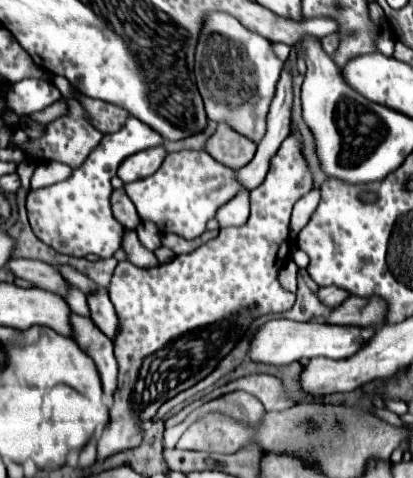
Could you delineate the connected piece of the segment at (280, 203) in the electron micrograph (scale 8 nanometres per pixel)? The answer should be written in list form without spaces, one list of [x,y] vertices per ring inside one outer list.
[[[291,124],[291,132],[273,156],[263,184],[251,190],[251,216],[243,226],[221,228],[215,240],[209,240],[205,246],[199,246],[189,254],[175,256],[169,264],[159,264],[149,270],[137,268],[131,262],[117,264],[107,290],[119,318],[119,332],[113,338],[119,380],[113,394],[113,406],[109,408],[109,422],[99,436],[99,460],[127,448],[137,448],[143,438],[143,416],[153,416],[165,400],[171,400],[177,392],[183,392],[209,376],[257,316],[291,310],[295,298],[281,288],[277,272],[283,268],[289,252],[289,218],[293,204],[311,188],[313,176],[301,152],[301,136]]]

